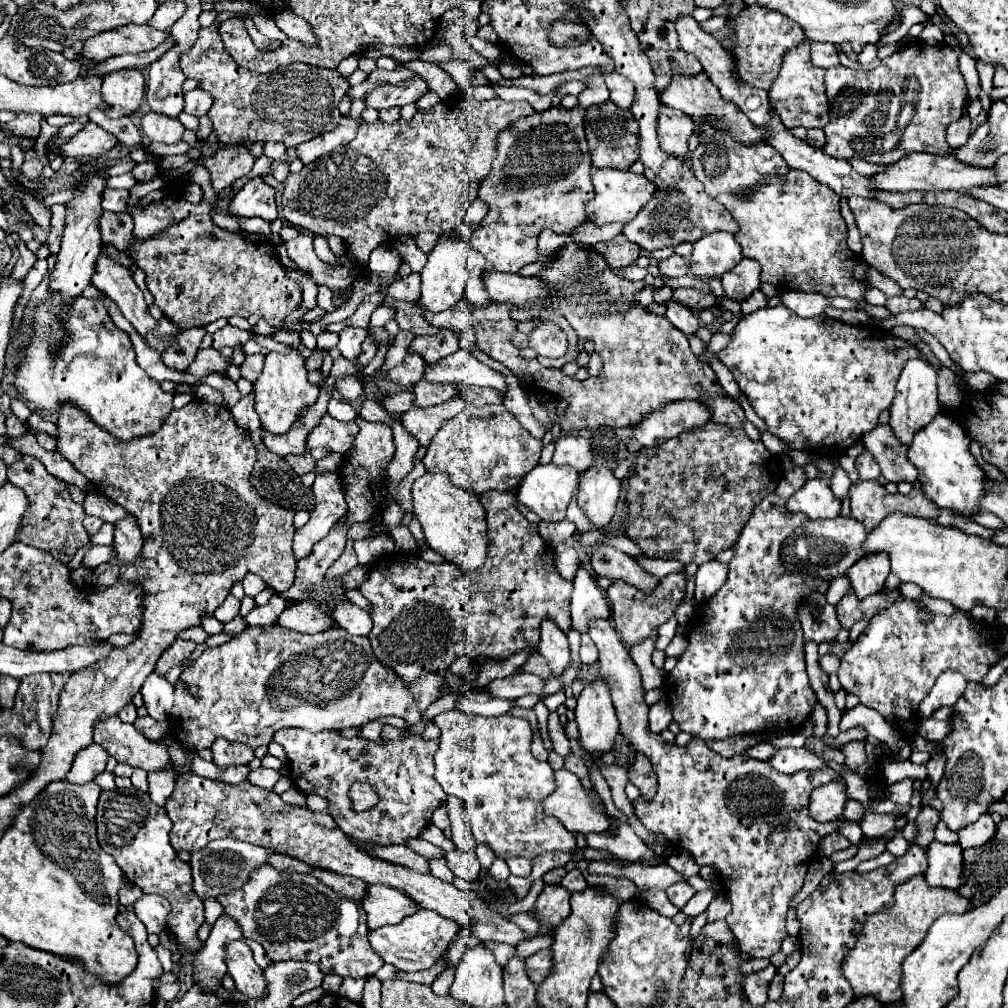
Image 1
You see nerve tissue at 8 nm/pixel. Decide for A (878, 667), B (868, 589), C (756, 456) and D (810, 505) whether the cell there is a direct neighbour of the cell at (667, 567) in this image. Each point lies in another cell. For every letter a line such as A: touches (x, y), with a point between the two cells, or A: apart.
A: apart
B: apart
C: touches (664, 559)
D: apart

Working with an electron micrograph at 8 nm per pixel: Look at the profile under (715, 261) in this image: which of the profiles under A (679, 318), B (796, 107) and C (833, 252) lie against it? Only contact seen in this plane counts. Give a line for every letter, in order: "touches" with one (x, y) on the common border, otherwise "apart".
A: apart
B: apart
C: touches (738, 245)

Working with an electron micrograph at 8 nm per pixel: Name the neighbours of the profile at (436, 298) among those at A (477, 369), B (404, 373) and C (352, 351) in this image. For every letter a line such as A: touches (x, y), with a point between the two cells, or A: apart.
A: apart
B: apart
C: apart

